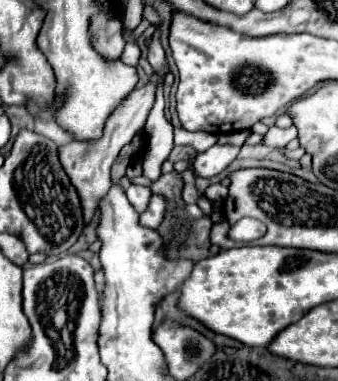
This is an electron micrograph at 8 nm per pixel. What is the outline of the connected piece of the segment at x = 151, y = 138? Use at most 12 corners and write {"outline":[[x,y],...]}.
{"outline":[[163,84],[145,123],[143,175],[161,177],[173,149],[173,125],[165,119]]}

